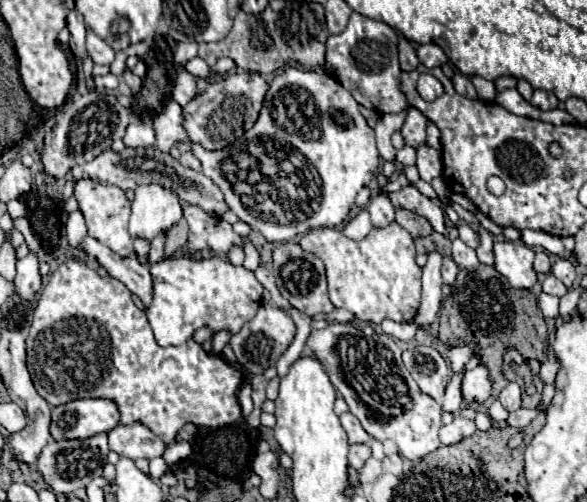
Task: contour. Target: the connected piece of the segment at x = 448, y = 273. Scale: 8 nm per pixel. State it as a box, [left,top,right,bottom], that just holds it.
[443,256,457,284]

